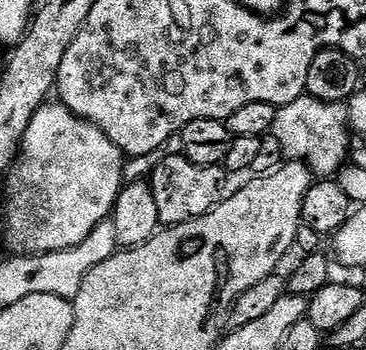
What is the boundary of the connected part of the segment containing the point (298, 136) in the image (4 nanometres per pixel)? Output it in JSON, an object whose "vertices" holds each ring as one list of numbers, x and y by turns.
{"vertices":[[305,93,299,99,287,103,285,107,276,108,270,134,278,137,285,160,305,163,313,176,335,176,336,172,349,162,350,128,345,104,318,101]]}

